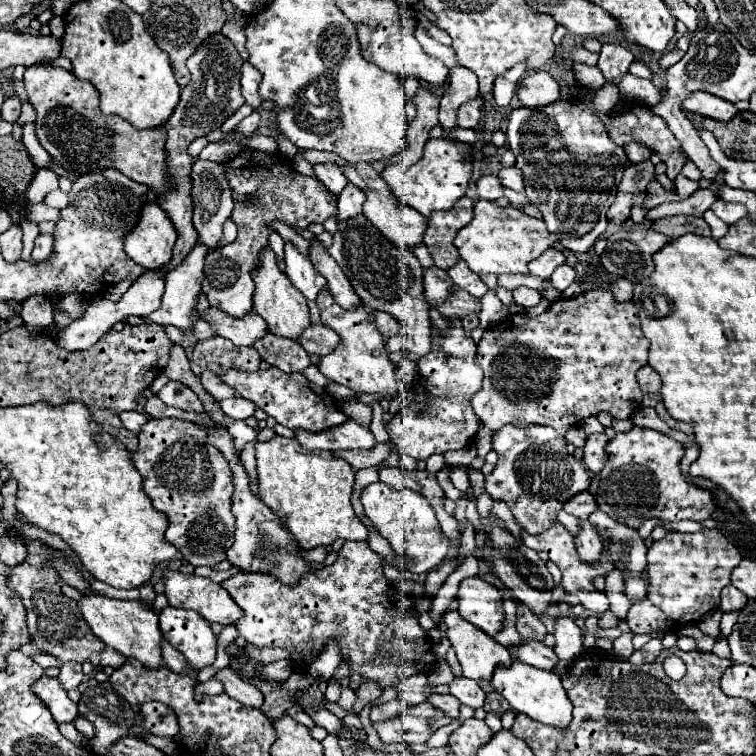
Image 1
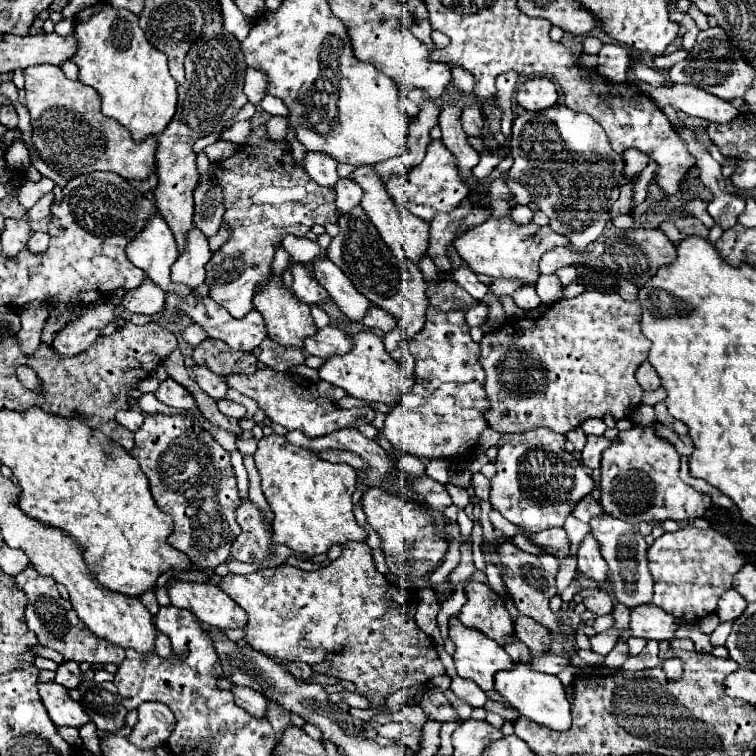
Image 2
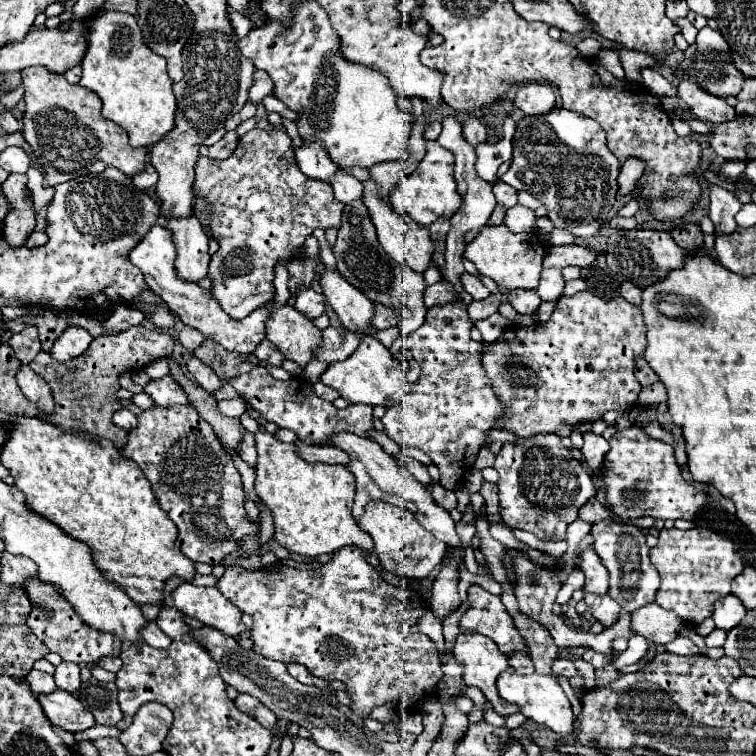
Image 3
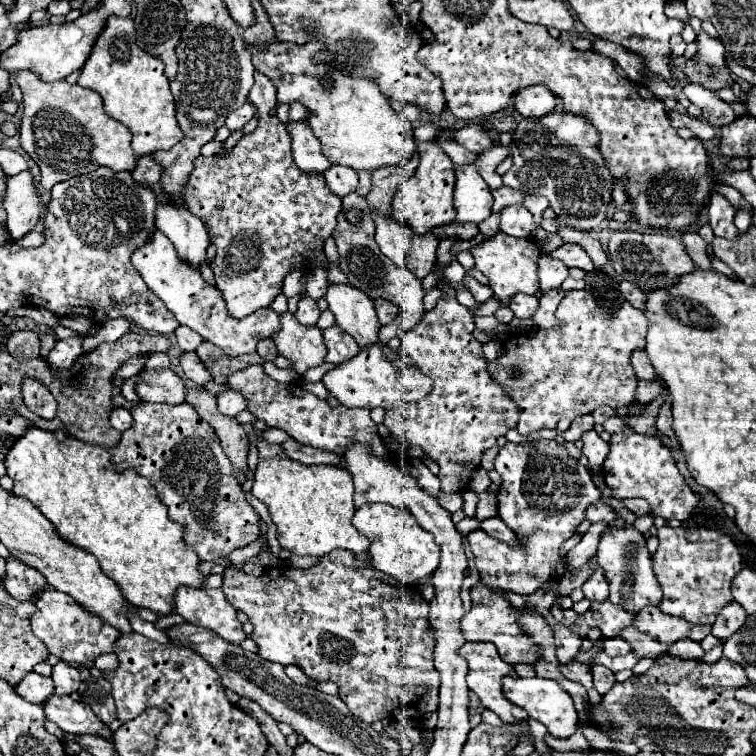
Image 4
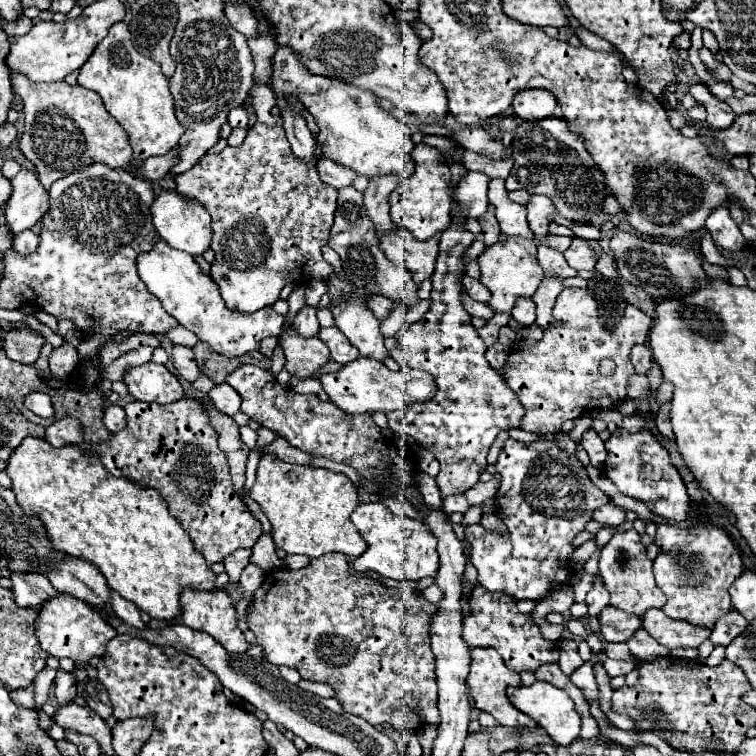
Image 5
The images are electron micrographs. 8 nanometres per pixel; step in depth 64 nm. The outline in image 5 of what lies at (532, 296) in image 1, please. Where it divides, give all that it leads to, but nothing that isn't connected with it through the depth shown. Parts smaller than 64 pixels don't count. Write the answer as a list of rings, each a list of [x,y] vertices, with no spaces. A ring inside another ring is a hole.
[[[520,298],[512,308],[512,318],[520,326],[532,326],[536,322],[536,304],[532,298]]]

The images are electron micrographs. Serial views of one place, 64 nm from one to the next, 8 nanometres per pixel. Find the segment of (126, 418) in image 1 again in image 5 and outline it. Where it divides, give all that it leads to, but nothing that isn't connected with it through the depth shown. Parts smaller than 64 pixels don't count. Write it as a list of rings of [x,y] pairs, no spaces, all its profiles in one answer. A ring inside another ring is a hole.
[[[106,406],[102,422],[110,432],[118,432],[126,424],[126,414],[124,414],[124,410],[120,406]]]

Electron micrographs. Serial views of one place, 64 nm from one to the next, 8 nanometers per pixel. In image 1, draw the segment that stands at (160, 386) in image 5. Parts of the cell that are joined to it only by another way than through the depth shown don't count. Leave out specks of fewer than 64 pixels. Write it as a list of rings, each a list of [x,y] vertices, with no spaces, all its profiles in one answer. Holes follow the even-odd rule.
[[[168,382],[160,392],[158,392],[158,398],[168,404],[168,406],[174,406],[174,408],[184,408],[184,410],[192,410],[192,412],[198,412],[202,414],[204,408],[198,400],[198,396],[184,384],[180,382]]]

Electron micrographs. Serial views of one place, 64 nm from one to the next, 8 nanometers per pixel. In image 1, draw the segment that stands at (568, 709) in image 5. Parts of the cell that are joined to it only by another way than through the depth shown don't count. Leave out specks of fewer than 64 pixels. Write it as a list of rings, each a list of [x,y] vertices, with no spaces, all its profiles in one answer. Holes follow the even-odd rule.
[[[514,662],[510,668],[504,668],[504,666],[496,668],[492,676],[492,688],[498,694],[502,694],[516,712],[526,714],[532,720],[538,720],[542,724],[556,726],[556,728],[566,728],[572,720],[572,702],[568,700],[562,688],[562,680],[556,672],[546,672],[546,670],[532,668],[528,664]]]

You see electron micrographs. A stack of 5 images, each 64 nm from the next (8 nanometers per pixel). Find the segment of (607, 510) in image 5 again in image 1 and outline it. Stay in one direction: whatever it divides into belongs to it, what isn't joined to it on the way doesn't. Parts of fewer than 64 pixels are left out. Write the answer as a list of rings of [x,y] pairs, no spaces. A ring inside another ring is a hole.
[[[582,492],[582,494],[576,494],[572,500],[568,500],[568,502],[564,504],[564,510],[566,510],[568,514],[580,518],[580,520],[588,520],[588,516],[590,516],[592,512],[596,512],[598,508],[596,508],[594,496],[592,496],[590,492]]]

